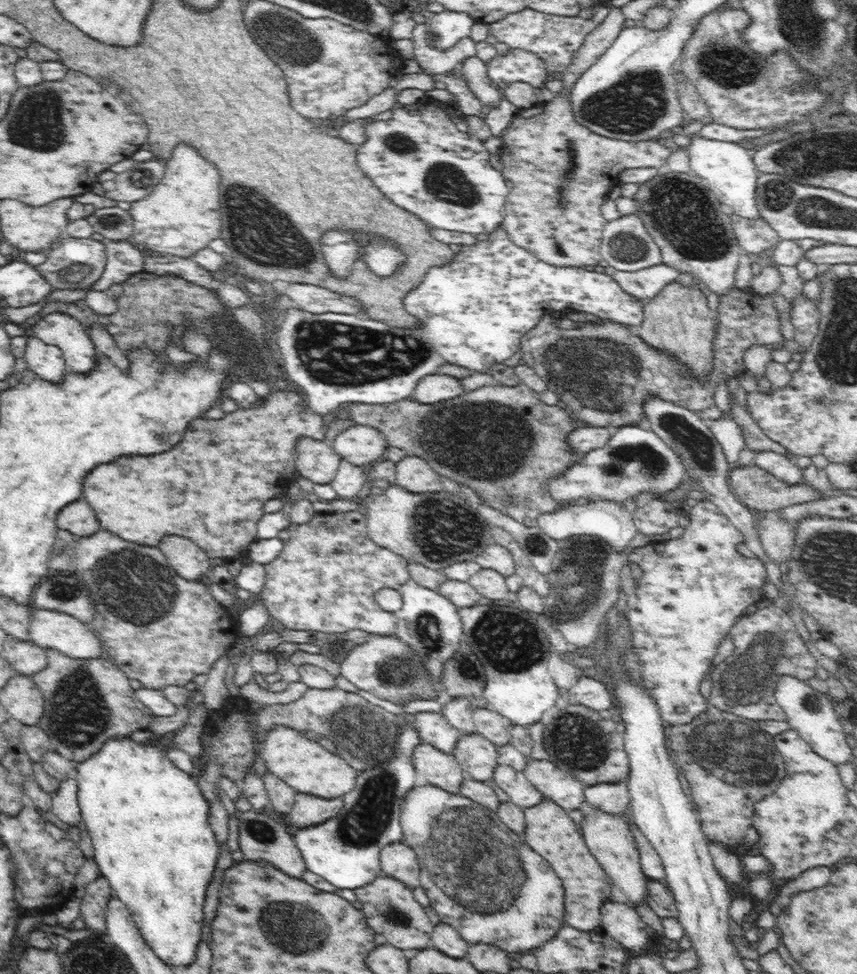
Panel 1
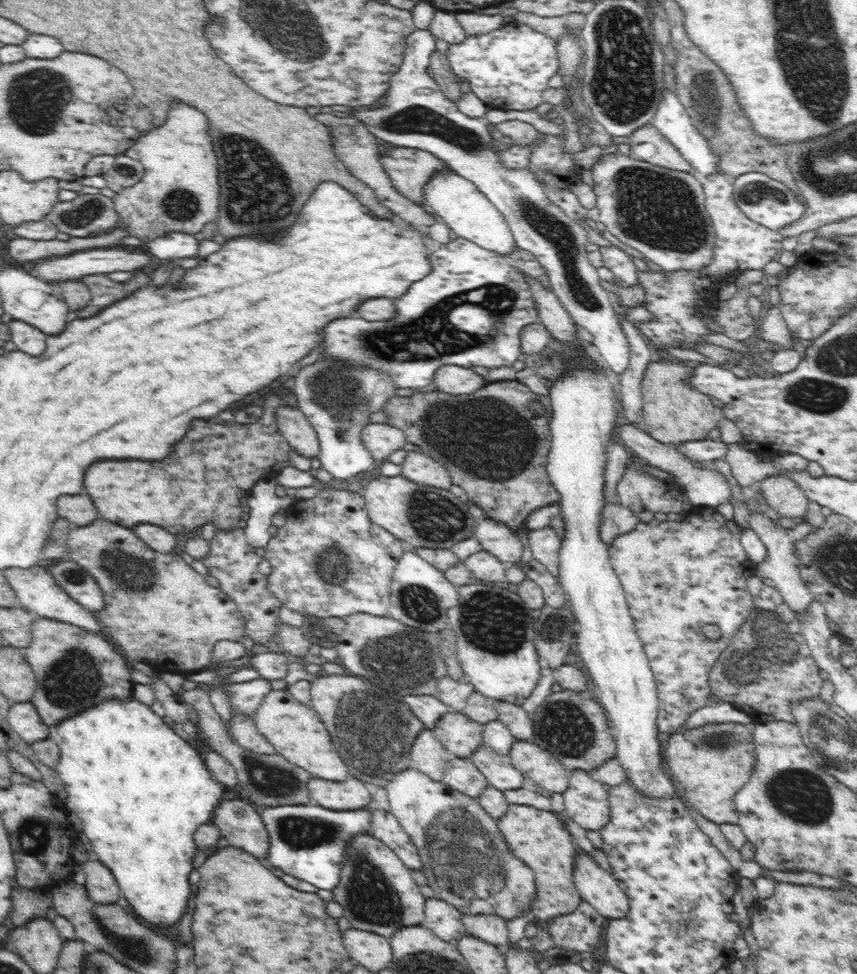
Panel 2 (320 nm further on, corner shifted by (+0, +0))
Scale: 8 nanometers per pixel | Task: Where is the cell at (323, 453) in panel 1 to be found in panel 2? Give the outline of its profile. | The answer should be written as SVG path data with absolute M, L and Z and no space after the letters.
M282 405L274 418L290 449L306 458L317 458L319 455L318 435L298 407Z

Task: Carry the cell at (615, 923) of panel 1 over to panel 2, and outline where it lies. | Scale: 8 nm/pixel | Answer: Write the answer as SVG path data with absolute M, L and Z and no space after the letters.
M579 849L574 862L574 883L582 899L601 916L607 919L628 916L630 902L619 881L600 868L592 856Z

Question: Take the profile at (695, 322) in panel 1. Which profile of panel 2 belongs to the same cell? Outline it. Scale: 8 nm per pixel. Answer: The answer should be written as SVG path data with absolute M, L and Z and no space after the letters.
M660 360L648 366L641 385L641 394L644 402L642 419L646 427L644 432L650 437L664 444L680 446L682 442L704 440L709 432L717 428L725 419L723 409L714 406L712 398L688 385L688 380L696 365L696 362L680 364L680 362Z

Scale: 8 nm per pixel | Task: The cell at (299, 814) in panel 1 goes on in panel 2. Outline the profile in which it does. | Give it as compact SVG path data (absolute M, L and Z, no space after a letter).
M311 777L307 787L312 804L330 810L360 810L373 804L373 792L356 777L348 777L343 781Z

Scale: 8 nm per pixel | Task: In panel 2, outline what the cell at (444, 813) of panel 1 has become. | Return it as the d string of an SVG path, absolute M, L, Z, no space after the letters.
M410 768L400 771L386 784L390 811L398 819L402 829L410 836L423 864L422 872L434 891L434 897L448 902L462 914L478 916L492 914L508 921L524 916L534 920L532 902L536 900L534 871L508 851L504 836L500 833L497 819L492 818L483 806L471 796L450 788L443 781L436 782L428 775Z

